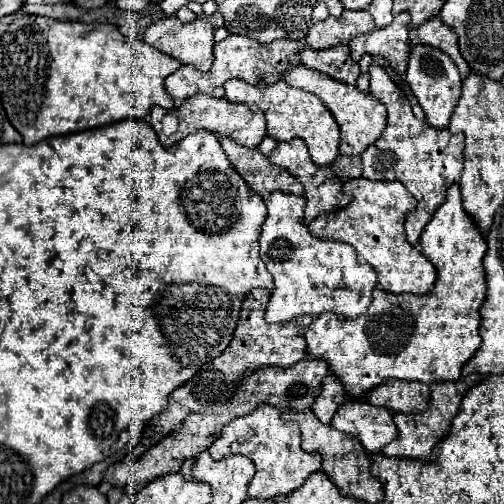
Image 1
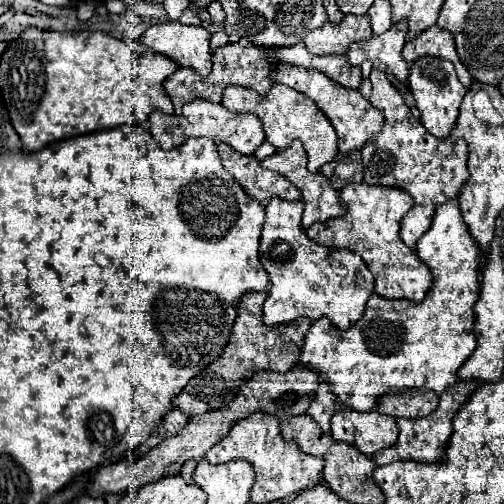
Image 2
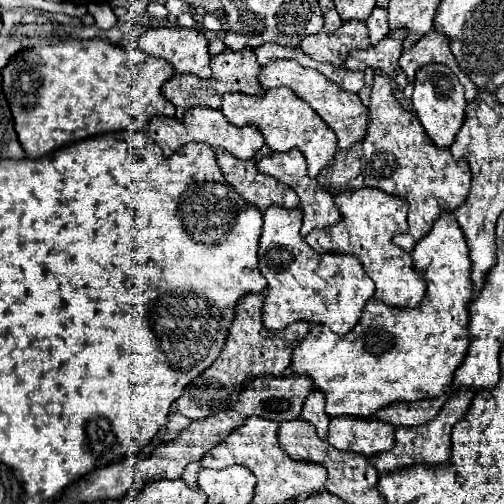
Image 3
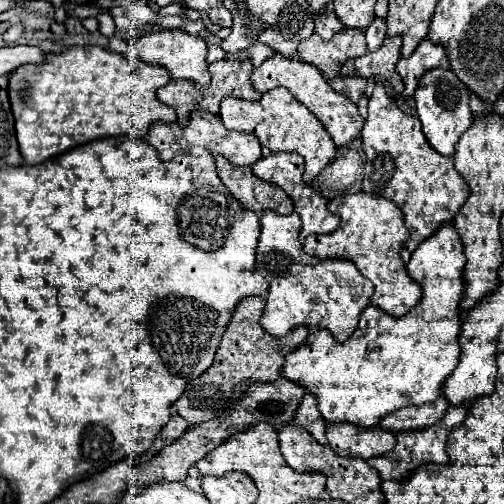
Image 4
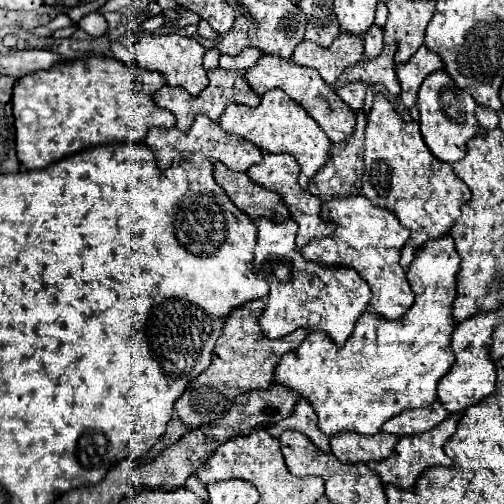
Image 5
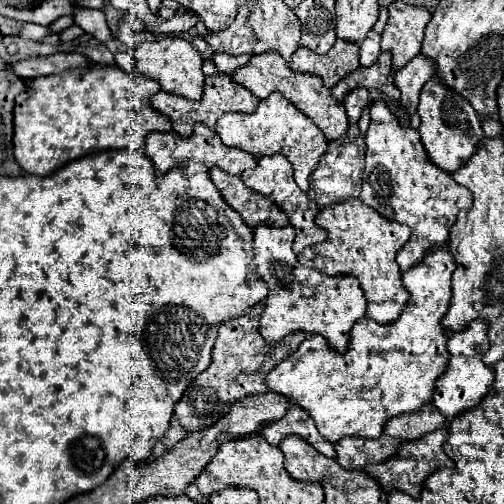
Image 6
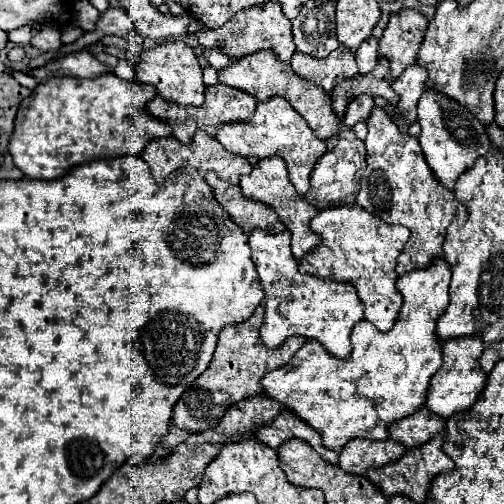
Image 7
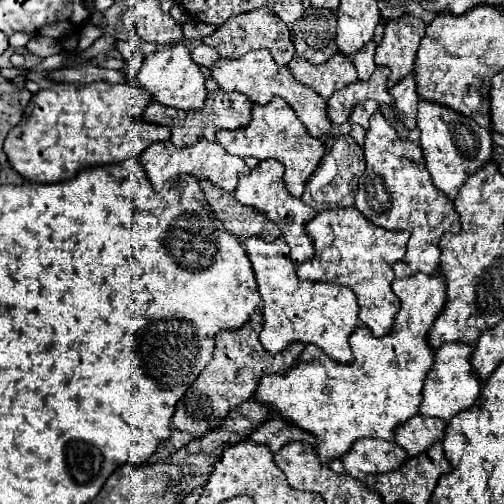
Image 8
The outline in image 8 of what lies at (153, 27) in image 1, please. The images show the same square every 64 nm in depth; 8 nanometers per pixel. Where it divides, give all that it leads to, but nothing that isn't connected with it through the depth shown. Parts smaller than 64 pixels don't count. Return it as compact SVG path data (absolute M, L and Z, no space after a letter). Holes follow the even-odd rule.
M172 44L146 56L138 72L138 82L152 94L154 100L176 110L200 110L208 94L204 86L204 74L196 64L192 64L190 50L184 44Z

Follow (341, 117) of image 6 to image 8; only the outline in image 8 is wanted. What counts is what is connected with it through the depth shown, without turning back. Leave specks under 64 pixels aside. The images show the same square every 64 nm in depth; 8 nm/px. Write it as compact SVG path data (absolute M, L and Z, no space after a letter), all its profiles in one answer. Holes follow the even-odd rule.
M254 50L240 58L220 58L220 60L216 60L216 64L210 66L210 76L218 82L220 90L224 90L224 92L236 90L236 92L244 94L248 100L252 100L254 104L268 104L270 98L274 98L274 96L284 98L296 112L298 120L306 126L308 134L314 138L320 138L332 126L326 116L326 100L322 100L322 96L318 96L312 88L298 84L286 66L278 66L272 60L272 54L268 50Z

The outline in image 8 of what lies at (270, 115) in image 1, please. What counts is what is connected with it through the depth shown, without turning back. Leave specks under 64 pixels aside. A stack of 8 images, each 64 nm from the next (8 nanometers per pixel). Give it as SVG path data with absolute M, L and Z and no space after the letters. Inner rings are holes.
M272 98L264 106L254 104L250 124L244 128L238 128L238 130L220 130L218 142L222 144L222 148L228 154L234 154L240 158L254 156L258 160L274 158L274 160L282 162L284 164L284 186L296 198L302 196L310 174L316 170L318 162L322 160L322 156L326 152L324 144L306 132L304 124L296 118L294 110L288 106L288 102L284 98Z

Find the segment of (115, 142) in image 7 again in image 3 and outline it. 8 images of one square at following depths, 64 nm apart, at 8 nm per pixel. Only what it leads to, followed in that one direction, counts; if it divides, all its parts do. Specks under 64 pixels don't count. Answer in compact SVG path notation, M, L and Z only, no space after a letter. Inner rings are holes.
M60 40L56 44L38 42L34 48L20 52L4 70L4 94L10 104L18 140L26 158L42 158L56 148L64 148L78 140L118 132L144 130L154 116L174 118L172 104L162 96L160 88L174 76L174 68L160 58L150 58L140 50L126 50L106 40Z

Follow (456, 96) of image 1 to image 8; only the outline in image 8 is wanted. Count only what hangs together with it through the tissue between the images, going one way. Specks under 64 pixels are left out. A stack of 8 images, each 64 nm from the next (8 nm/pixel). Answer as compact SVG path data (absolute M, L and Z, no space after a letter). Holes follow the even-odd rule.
M432 102L418 104L416 120L418 120L416 126L420 130L420 146L424 150L426 168L432 176L432 182L436 188L440 188L440 192L448 196L448 200L454 202L460 188L464 186L464 180L490 162L492 158L490 130L480 128L468 116L460 116L458 112L452 112L450 108Z

